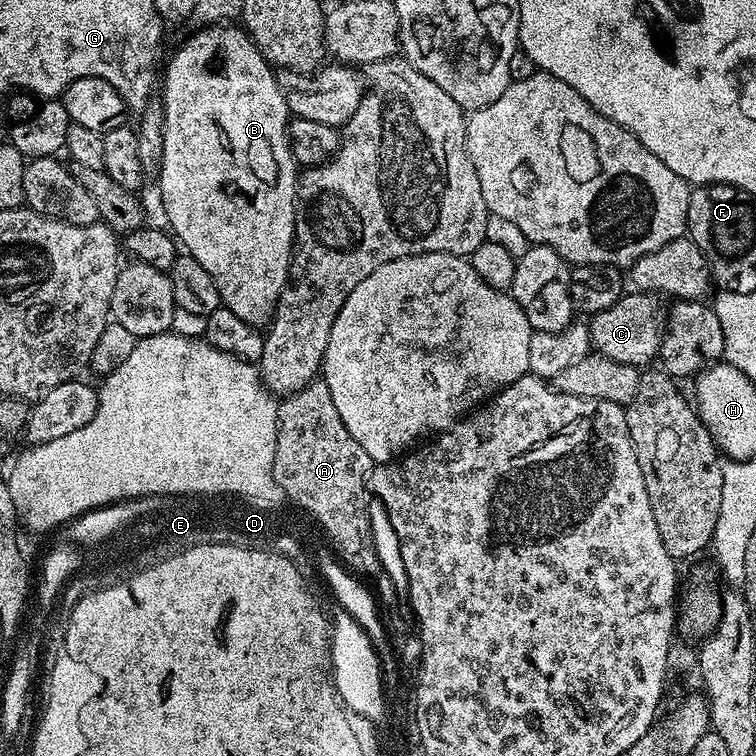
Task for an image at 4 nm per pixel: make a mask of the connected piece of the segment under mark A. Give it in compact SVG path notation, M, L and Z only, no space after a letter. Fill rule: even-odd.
M323 378L312 380L302 390L279 401L276 437L280 439L276 456L276 478L280 484L327 525L328 532L332 533L328 543L335 555L357 577L367 581L381 601L397 603L396 588L375 553L371 536L366 477L374 462L366 450L350 438L350 430L346 430L346 422L338 415L334 398L330 398L330 386L326 386ZM352 498L361 498L360 504L354 504Z

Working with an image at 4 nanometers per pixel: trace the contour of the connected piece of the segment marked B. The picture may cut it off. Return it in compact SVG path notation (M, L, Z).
M227 23L201 27L198 30L201 32L196 32L193 36L188 36L181 42L180 49L169 58L168 65L164 68L164 76L162 72L162 84L164 80L164 96L162 95L162 103L164 105L164 137L162 138L162 146L164 149L162 150L162 166L160 167L158 177L158 183L160 183L160 204L164 207L165 218L168 219L169 225L167 224L167 227L170 229L173 237L182 245L183 251L187 255L194 257L205 268L206 274L210 274L210 278L214 278L214 286L218 286L221 305L231 310L234 314L238 314L238 318L242 318L242 322L253 326L267 326L272 323L272 318L276 314L276 303L280 297L280 291L288 283L288 265L292 263L292 246L296 239L296 185L298 183L298 165L296 159L292 156L290 142L288 141L290 113L288 103L284 97L284 89L281 81L278 79L278 76L275 76L277 73L274 71L273 65L265 60L264 55L258 50L258 46L252 40L251 36L248 35L247 31L240 26L237 26L237 28L234 27L236 26L229 26Z

